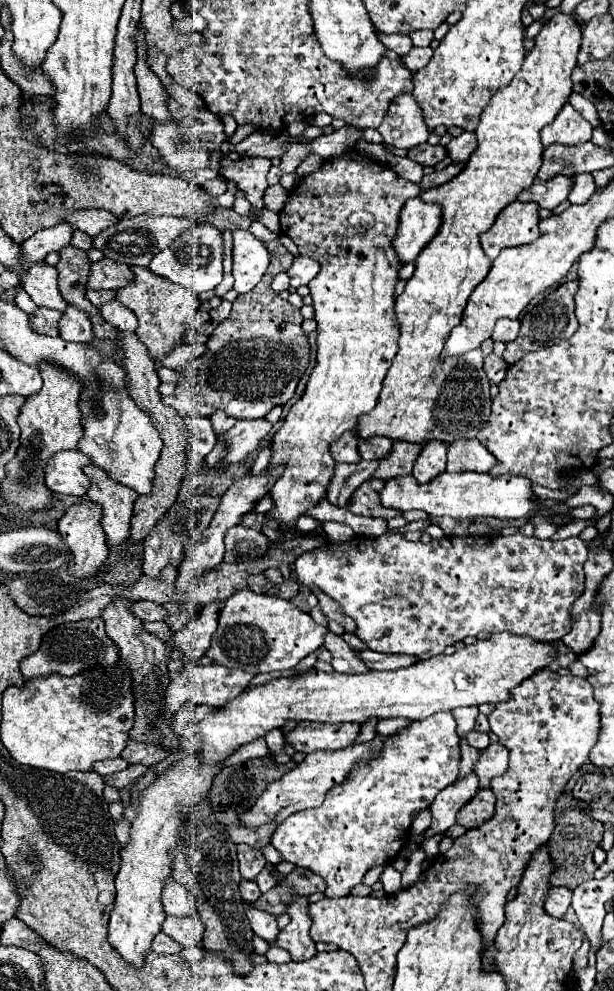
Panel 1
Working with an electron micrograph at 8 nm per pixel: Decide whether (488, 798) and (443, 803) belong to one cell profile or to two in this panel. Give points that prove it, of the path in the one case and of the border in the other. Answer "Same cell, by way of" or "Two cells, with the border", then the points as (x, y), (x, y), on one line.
Two cells, with the border (457, 823), (456, 818), (459, 814), (459, 811), (462, 809), (462, 806), (465, 806), (468, 802), (471, 802), (476, 797), (478, 790), (481, 789)

